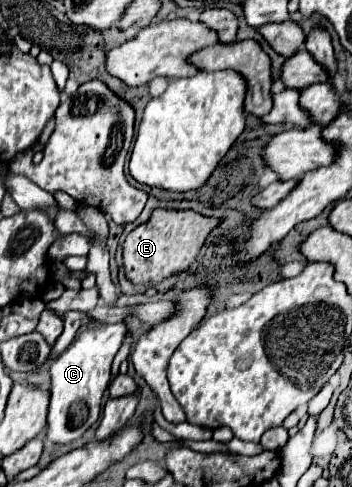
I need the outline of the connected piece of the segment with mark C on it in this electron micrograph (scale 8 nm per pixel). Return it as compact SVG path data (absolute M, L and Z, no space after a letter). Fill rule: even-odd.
M126 323L106 325L102 329L98 329L98 327L88 329L88 331L80 333L80 337L60 357L56 357L52 361L52 365L50 365L52 399L50 399L50 413L48 413L48 427L46 427L48 441L52 441L56 445L72 443L74 439L82 437L86 433L86 429L98 421L100 407L102 407L102 395L110 381L110 365L122 345L126 329L128 329ZM80 403L86 405L86 417L72 419L76 415L72 411Z

